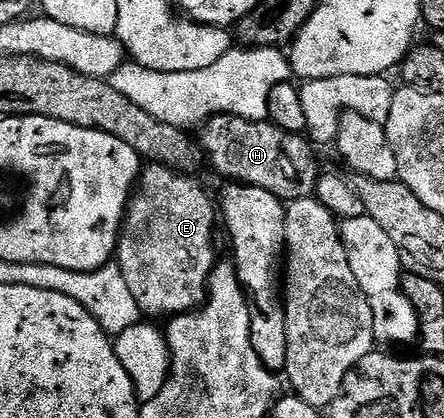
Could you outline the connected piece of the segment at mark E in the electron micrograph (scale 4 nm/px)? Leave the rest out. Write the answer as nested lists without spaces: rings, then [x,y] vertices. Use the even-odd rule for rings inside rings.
[[[149,163],[141,170],[141,175],[137,179],[136,186],[130,196],[128,206],[125,210],[125,219],[121,227],[121,235],[117,239],[117,251],[115,254],[115,264],[123,271],[123,279],[127,279],[127,288],[131,295],[135,295],[135,303],[139,303],[142,314],[153,317],[168,319],[179,313],[192,313],[194,309],[205,304],[207,290],[209,287],[209,277],[213,274],[213,266],[219,260],[217,249],[213,246],[213,213],[215,217],[215,201],[209,198],[209,193],[197,182],[196,176],[187,173],[178,173],[175,169],[168,169],[165,165]]]

